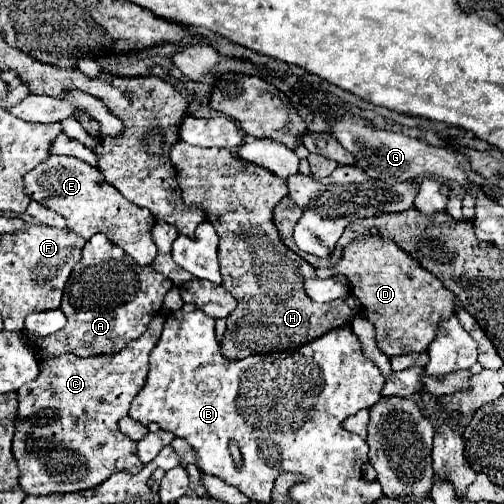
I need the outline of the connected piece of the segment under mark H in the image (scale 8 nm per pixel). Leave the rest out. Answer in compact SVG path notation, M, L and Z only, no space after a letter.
M182 140L176 146L172 146L170 160L178 170L184 200L188 204L192 202L200 206L206 214L206 220L216 228L220 236L218 260L222 264L222 276L224 276L222 284L238 302L236 310L228 318L228 330L222 342L222 354L226 358L240 360L250 354L270 354L278 350L300 348L320 338L322 334L352 322L354 312L344 300L318 304L312 298L308 298L308 294L304 294L304 280L316 276L314 268L280 242L278 230L272 222L276 202L280 202L288 194L286 180L276 178L268 174L268 170L238 158L238 154L234 154L228 148L196 148Z

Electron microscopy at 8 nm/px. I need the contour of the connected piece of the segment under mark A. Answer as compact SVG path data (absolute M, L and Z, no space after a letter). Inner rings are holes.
M96 234L82 248L82 258L74 266L74 270L66 282L66 318L68 318L66 328L48 338L42 338L40 342L34 342L34 338L30 338L30 336L28 336L28 340L34 344L36 352L48 354L48 356L60 356L64 352L72 352L80 358L88 358L88 356L118 352L130 340L136 340L146 332L150 320L160 312L164 294L170 288L172 288L170 278L156 272L152 266L136 266L136 262L124 250L120 250L116 244L112 244L104 234Z

